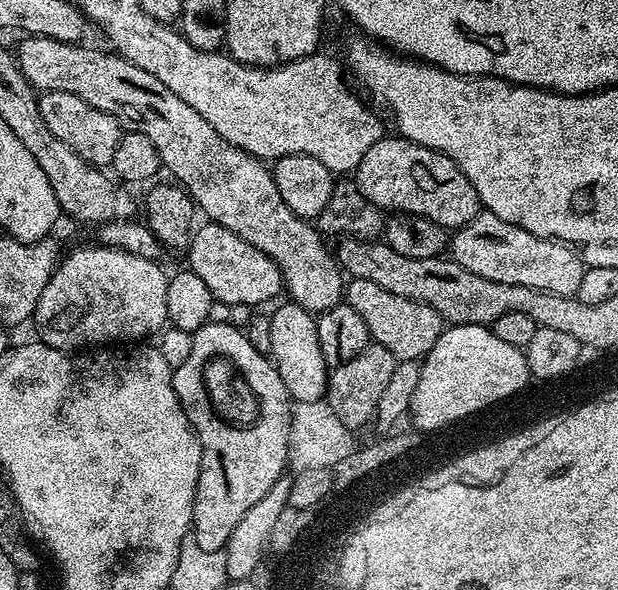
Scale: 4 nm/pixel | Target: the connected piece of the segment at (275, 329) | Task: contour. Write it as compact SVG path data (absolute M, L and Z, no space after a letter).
M286 301L283 307L276 308L270 319L268 355L293 402L316 402L327 394L328 364L320 349L318 320L311 312L298 307L292 301Z

